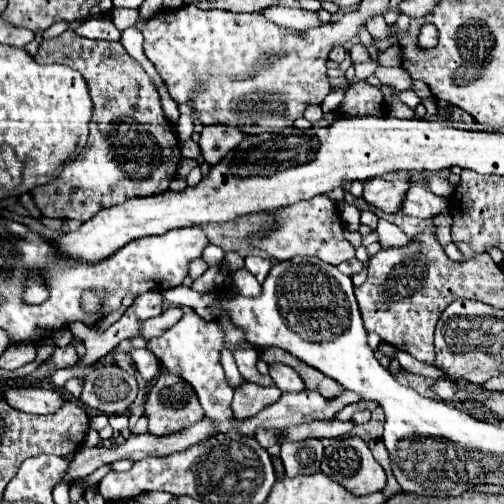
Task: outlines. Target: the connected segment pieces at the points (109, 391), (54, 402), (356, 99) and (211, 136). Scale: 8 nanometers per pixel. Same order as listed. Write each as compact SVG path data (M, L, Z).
M114 364L98 368L86 376L80 400L88 408L110 416L124 414L128 406L134 402L136 392L136 378Z
M12 386L4 392L4 400L16 410L32 414L50 414L58 410L58 404L62 404L54 388L44 388L44 386L28 386L28 388Z
M354 82L346 90L346 98L340 106L340 112L344 116L350 114L380 114L384 116L384 104L382 104L382 92L366 82Z
M208 126L200 134L202 158L210 166L214 166L246 138L248 138L248 134L234 126Z

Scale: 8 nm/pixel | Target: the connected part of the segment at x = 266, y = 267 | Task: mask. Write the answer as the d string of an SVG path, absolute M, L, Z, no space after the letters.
M248 256L246 258L246 268L258 278L258 282L264 282L264 278L268 276L272 262L268 258L260 258L260 256Z

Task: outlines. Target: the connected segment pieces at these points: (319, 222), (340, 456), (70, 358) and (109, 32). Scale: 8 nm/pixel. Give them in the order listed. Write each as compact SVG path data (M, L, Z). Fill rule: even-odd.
M326 194L284 206L280 210L272 210L268 214L274 216L274 226L264 230L264 234L248 238L248 242L264 250L270 258L284 262L300 254L300 256L316 256L328 264L340 264L354 258L354 246L344 238L344 224L336 212L336 202L330 200Z
M344 438L332 454L324 450L320 470L354 496L380 492L386 482L382 466L374 460L362 438Z
M66 346L66 348L56 348L54 354L48 358L48 362L54 366L54 368L66 368L66 366L72 366L74 362L78 362L78 354L72 346Z
M90 18L76 28L76 34L92 40L120 40L120 30L110 18Z

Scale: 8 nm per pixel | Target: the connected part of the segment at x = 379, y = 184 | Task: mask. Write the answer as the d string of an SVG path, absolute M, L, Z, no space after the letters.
M388 174L382 178L370 178L364 182L364 200L382 212L398 212L406 194L410 174Z

